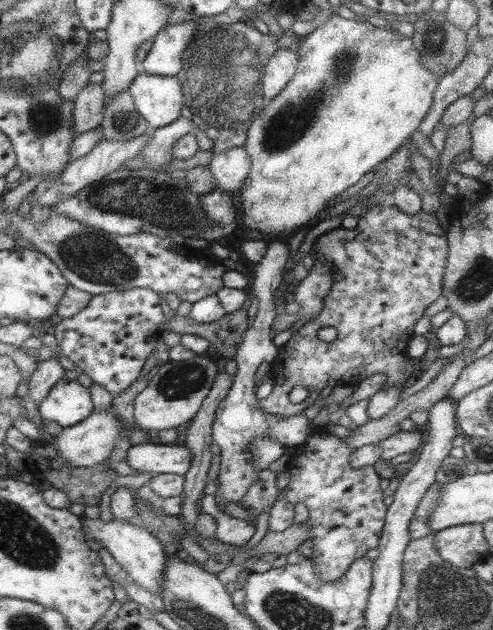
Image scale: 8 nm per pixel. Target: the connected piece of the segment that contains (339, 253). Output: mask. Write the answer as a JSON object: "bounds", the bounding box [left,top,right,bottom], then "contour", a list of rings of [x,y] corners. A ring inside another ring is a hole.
{"bounds":[257,201,447,416],"contour":[[[387,201],[361,213],[353,229],[339,227],[317,237],[311,253],[312,260],[332,264],[335,282],[323,300],[320,315],[307,321],[285,344],[278,346],[277,354],[270,363],[273,386],[266,397],[257,400],[258,407],[275,416],[300,413],[317,402],[317,397],[329,378],[338,384],[357,385],[366,376],[383,373],[387,375],[387,380],[381,389],[392,384],[402,387],[404,383],[409,383],[406,379],[416,376],[417,372],[412,369],[418,371],[418,363],[417,359],[406,355],[405,347],[413,335],[416,321],[424,316],[424,310],[442,294],[447,257],[446,234],[447,231],[444,233],[441,229],[434,213],[428,214],[421,210],[414,216],[406,215]],[[323,327],[336,329],[336,338],[330,342],[318,339],[316,331]],[[296,385],[307,389],[307,395],[300,403],[292,403],[288,398],[288,393]]]}

